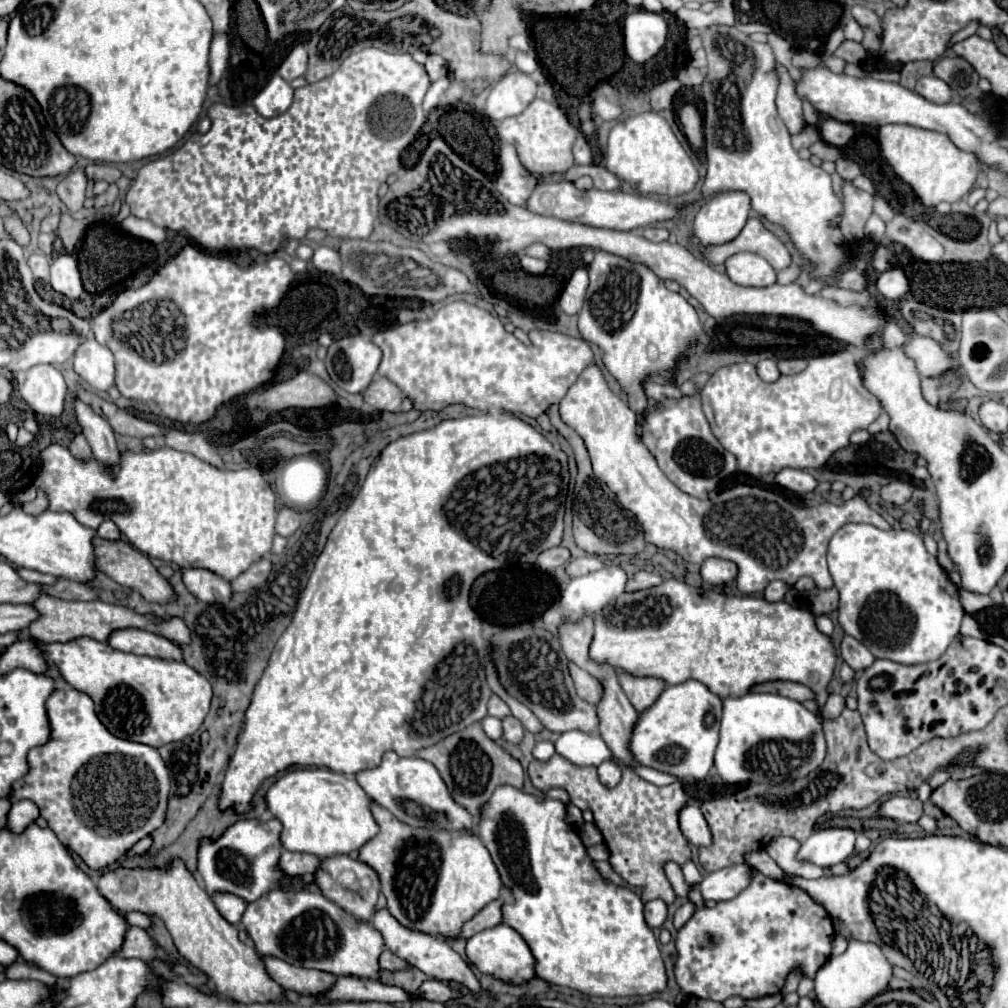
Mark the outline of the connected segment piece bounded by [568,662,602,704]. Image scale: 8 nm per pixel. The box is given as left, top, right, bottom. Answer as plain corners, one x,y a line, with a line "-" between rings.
572,662
568,664
568,670
570,670
570,676
574,680
578,696
590,704
596,704
598,698
602,696
602,686
598,686
598,682
594,682
594,678
590,678
590,674
586,674
582,668
578,668

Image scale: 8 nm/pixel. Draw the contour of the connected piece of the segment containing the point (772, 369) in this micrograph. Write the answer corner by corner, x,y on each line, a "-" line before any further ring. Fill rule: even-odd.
760,360
756,364
756,370
758,370
758,376
764,380
764,382
776,382
780,378
780,370
776,366
774,360

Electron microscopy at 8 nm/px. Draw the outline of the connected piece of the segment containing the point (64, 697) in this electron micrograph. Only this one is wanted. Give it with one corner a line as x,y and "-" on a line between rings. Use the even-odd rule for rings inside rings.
74,688
56,690
48,702
48,718
50,718
50,742
40,748
32,748
28,752
30,772
12,786
10,800
28,798
40,808
40,816
48,822
58,836
58,840
72,852
76,852
90,868
100,870
104,866
114,864
124,856
140,838
152,834
166,818
168,810
168,792
170,778
166,764
156,748
132,740
118,738
106,730
106,726
94,714
94,702
88,694
78,692
-
80,768
80,806
76,806
76,786
74,780

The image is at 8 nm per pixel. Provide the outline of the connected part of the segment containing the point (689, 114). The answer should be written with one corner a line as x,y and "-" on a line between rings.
686,104
680,112
678,112
678,120
682,124
682,130
690,142
690,146
694,150
700,150
704,144
704,134
702,134
702,116
698,114
698,110
690,104

